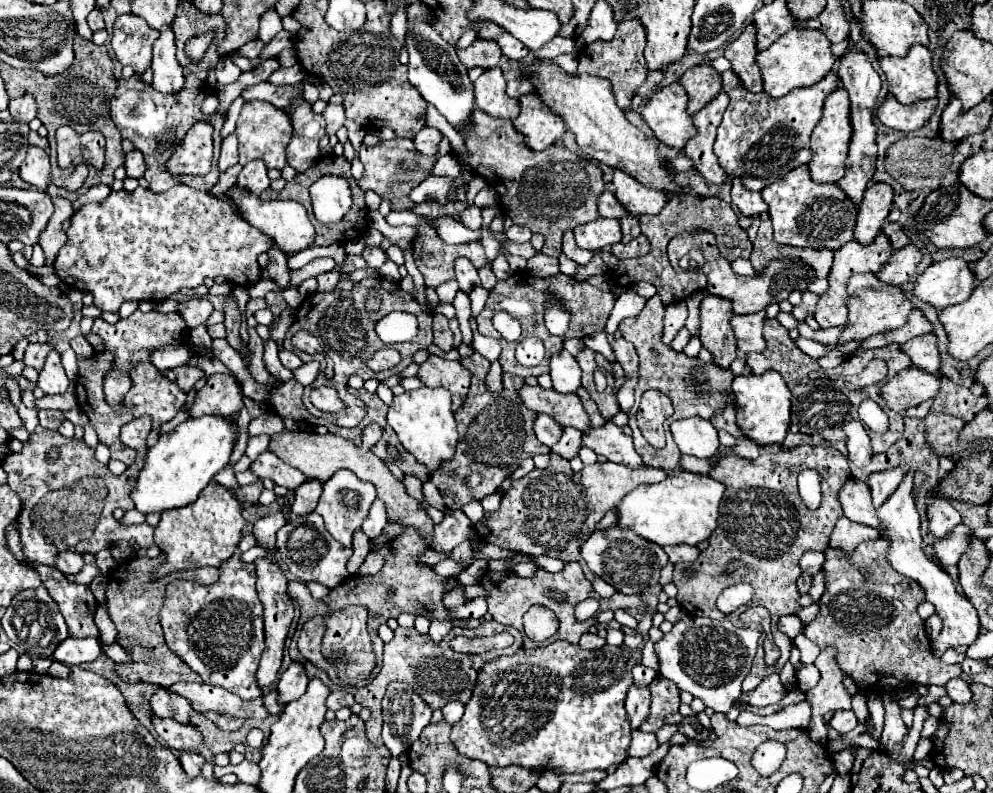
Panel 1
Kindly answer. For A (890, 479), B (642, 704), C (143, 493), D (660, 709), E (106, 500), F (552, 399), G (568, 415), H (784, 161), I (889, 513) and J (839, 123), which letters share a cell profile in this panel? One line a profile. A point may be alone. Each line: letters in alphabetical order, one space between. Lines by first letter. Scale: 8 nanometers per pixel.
A
B
C
D
E
F G
H
I
J

